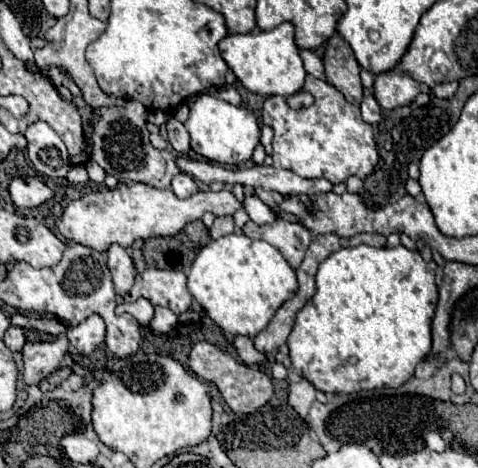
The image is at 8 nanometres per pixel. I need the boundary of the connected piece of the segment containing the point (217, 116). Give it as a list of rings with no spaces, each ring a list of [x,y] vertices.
[[[209,93],[197,95],[197,99],[191,103],[191,113],[185,121],[185,127],[191,135],[191,149],[197,155],[221,165],[239,165],[243,161],[249,161],[255,145],[261,139],[257,119],[249,109],[235,107]]]

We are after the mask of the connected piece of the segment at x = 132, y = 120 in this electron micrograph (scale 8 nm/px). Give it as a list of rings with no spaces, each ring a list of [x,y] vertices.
[[[127,101],[125,107],[103,107],[97,109],[95,133],[93,133],[93,153],[91,159],[101,165],[107,175],[117,177],[119,181],[139,181],[157,189],[169,189],[171,179],[179,173],[179,167],[173,163],[171,149],[155,149],[149,143],[147,123],[147,107],[137,101]]]

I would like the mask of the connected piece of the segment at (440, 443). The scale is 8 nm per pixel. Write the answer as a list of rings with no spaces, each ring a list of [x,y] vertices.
[[[432,431],[426,434],[423,438],[426,446],[434,451],[443,452],[445,449],[452,447],[451,443],[445,443],[445,441],[437,436],[436,431]]]

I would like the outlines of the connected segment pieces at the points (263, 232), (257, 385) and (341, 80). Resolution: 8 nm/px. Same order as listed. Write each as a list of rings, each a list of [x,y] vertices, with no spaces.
[[[251,219],[243,225],[243,233],[251,239],[263,239],[277,247],[287,263],[297,269],[305,257],[305,251],[311,245],[311,231],[299,223],[275,219],[273,223],[267,225],[255,225]]]
[[[201,341],[197,345],[193,345],[191,355],[189,355],[189,367],[205,381],[211,381],[217,385],[217,389],[221,391],[225,403],[231,407],[231,411],[235,413],[253,413],[259,407],[263,407],[271,397],[273,397],[273,383],[271,379],[259,371],[257,367],[249,367],[245,363],[235,361],[231,355],[223,353],[221,349],[217,349],[215,345]]]
[[[335,33],[327,41],[323,63],[325,63],[327,81],[339,93],[343,93],[343,97],[351,105],[359,105],[361,99],[363,99],[363,85],[361,85],[361,79],[359,79],[361,67],[355,59],[351,47],[341,39],[339,33]]]

